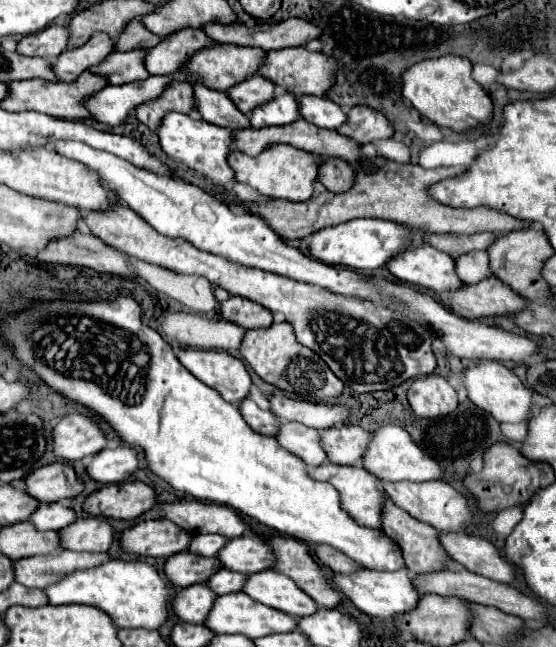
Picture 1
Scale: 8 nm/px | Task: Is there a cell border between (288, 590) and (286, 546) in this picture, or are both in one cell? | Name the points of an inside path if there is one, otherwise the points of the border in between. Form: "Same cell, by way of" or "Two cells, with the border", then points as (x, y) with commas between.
Two cells, with the border (274, 568), (278, 573), (283, 573), (292, 578), (298, 584), (298, 587), (301, 587), (316, 601), (319, 608)

